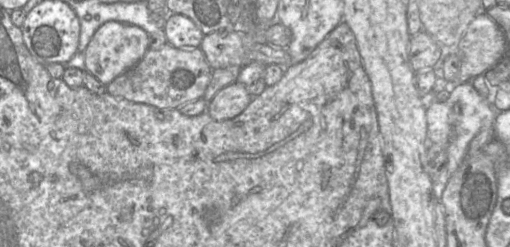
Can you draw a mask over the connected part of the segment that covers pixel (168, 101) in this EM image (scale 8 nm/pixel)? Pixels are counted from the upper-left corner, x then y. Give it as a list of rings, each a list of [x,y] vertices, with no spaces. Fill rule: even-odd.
[[[166,42],[160,48],[149,48],[137,64],[106,85],[106,92],[135,103],[178,109],[203,98],[212,71],[200,47],[178,48]]]

